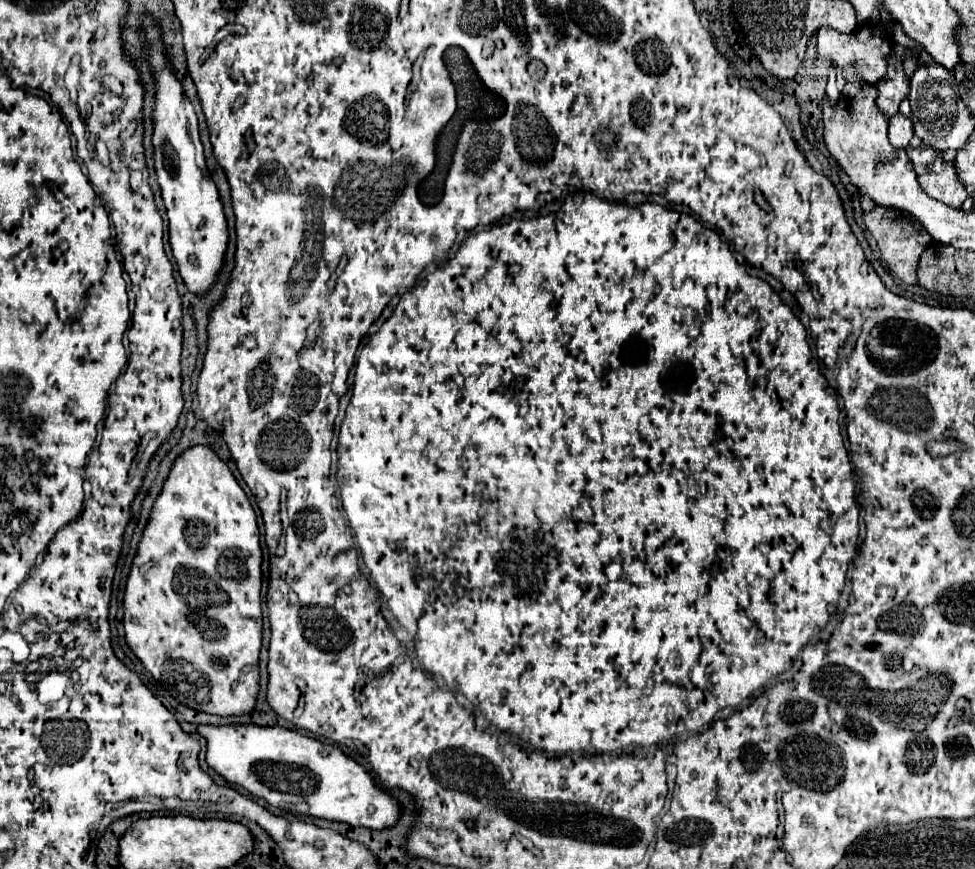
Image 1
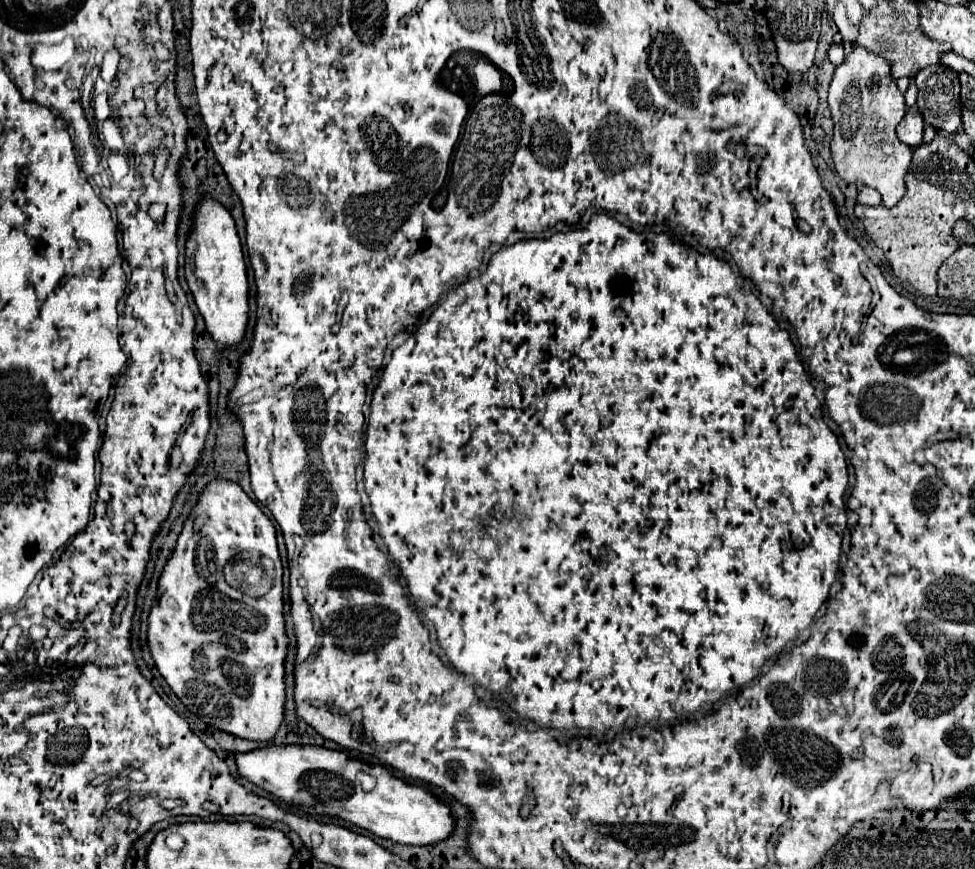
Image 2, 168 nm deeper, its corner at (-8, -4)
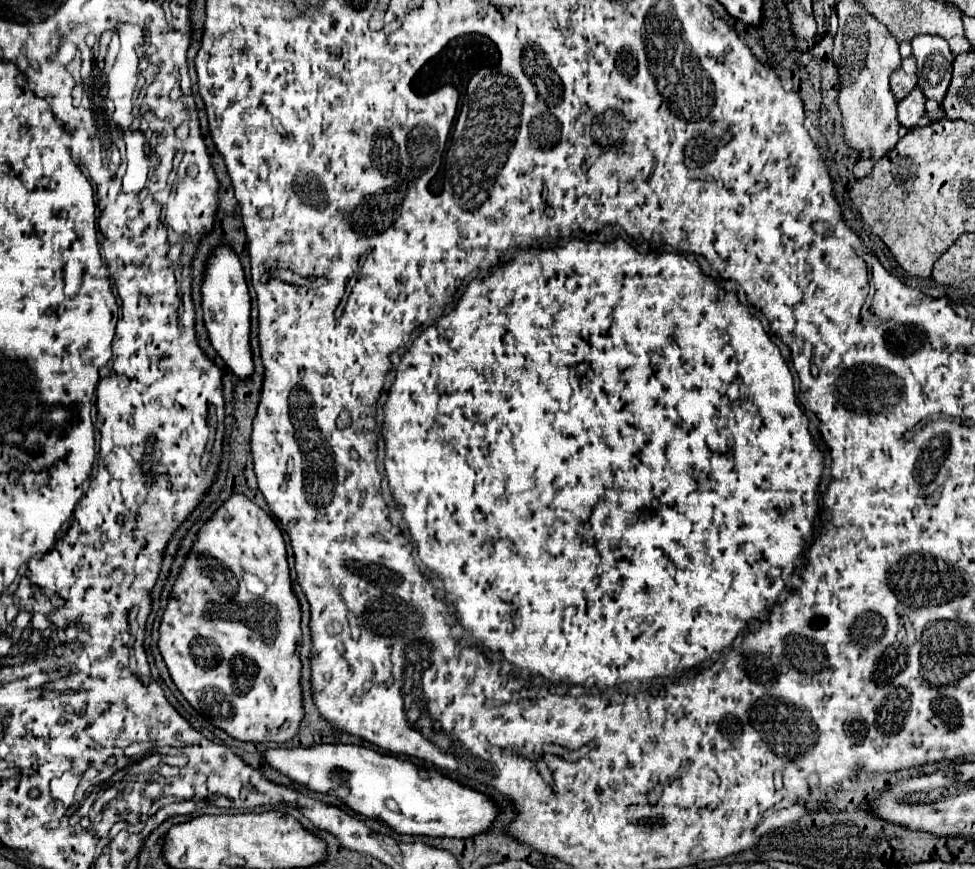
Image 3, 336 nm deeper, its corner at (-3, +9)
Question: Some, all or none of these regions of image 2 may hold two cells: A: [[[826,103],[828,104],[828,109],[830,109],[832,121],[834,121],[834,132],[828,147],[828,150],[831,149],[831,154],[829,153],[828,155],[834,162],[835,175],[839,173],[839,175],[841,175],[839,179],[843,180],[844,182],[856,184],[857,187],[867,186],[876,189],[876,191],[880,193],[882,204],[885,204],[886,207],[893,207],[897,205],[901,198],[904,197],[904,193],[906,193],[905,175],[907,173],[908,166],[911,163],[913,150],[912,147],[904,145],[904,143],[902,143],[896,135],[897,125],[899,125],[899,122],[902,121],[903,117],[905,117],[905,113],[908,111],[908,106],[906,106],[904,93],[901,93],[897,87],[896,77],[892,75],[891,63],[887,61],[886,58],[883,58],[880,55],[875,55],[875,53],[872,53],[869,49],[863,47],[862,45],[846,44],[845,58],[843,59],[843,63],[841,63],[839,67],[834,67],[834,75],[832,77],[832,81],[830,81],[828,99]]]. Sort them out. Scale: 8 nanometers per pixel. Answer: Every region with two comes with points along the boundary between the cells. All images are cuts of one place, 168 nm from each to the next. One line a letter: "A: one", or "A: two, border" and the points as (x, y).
A: one

